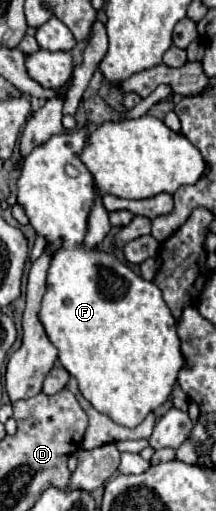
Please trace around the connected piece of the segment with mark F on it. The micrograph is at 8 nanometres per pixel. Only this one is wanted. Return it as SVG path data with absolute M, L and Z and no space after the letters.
M85 129L51 135L49 141L37 145L23 161L21 177L17 183L17 201L25 207L29 223L35 227L37 235L43 235L47 243L63 239L61 249L53 255L47 293L41 303L39 319L47 331L47 337L59 351L61 365L79 383L81 395L99 411L109 415L115 423L123 427L137 427L149 411L161 407L173 387L177 385L177 375L185 365L181 353L181 341L177 337L177 323L163 301L163 293L153 281L145 281L133 273L127 265L119 263L115 255L97 249L85 249L83 237L87 229L87 215L95 201L93 175L79 159L85 147Z

